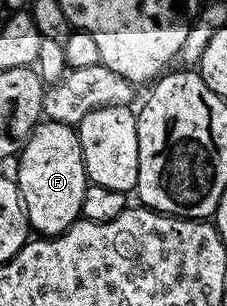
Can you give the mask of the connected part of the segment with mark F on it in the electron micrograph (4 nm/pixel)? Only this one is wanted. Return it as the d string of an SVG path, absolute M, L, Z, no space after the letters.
M43 120L32 132L32 136L24 144L21 154L17 155L18 195L22 198L22 207L26 210L26 221L31 231L42 236L53 236L64 233L71 224L82 218L84 192L88 185L84 156L80 152L80 140L75 127L65 126L59 122Z

